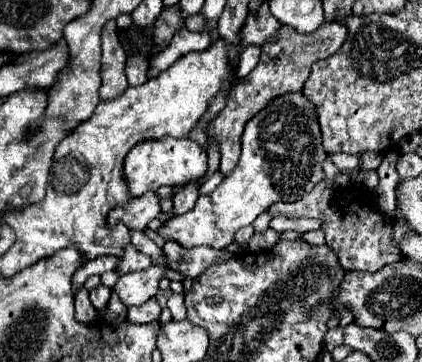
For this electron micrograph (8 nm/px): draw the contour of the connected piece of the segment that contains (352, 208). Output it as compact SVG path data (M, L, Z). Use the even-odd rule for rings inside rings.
M326 158L324 162L324 180L308 192L304 198L296 202L276 202L268 208L272 216L286 216L286 218L314 218L320 220L320 230L326 234L326 246L336 252L340 266L344 270L364 270L364 272L378 272L386 264L398 262L404 258L398 246L394 246L394 218L378 208L376 200L364 190L350 198L350 194L342 188L334 188L334 178L340 174L338 166Z

